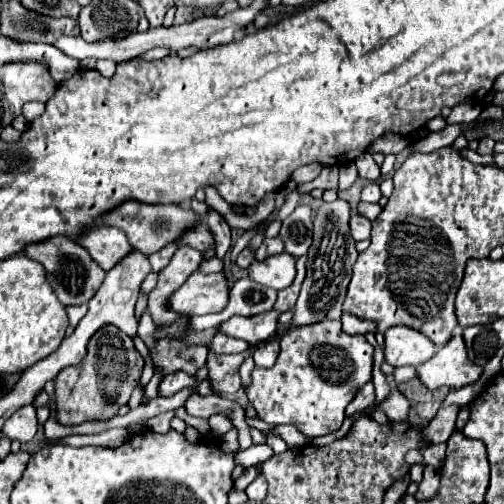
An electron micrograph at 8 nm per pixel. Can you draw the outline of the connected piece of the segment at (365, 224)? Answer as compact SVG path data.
M353 211L353 215L351 215L351 235L355 237L355 241L369 239L369 235L371 235L371 221L363 215L359 215L357 211Z

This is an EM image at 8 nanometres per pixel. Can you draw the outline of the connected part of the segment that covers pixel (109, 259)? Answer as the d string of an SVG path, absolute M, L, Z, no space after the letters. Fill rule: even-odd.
M105 225L89 227L83 231L83 235L77 237L77 243L81 243L105 271L113 269L115 263L133 249L121 229Z

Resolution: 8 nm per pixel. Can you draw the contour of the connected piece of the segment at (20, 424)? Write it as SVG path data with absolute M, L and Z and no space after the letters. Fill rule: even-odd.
M25 405L23 409L19 409L13 417L7 419L5 427L3 427L3 435L9 439L17 439L21 443L27 443L35 437L37 433L37 417L35 417L35 409L31 405Z

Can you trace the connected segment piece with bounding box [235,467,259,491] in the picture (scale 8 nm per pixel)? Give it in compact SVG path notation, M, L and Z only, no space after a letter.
M249 467L239 479L235 479L235 489L237 489L237 491L245 491L247 485L249 485L257 475L259 475L259 471L257 471L255 467Z

